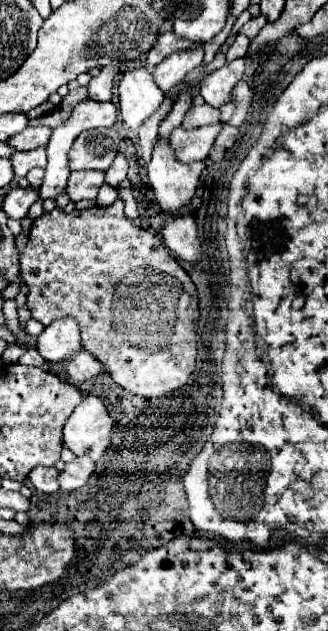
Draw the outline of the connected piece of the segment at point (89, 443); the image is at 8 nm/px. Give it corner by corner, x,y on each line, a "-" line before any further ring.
86,395
64,425
64,445
78,457
86,455
92,461
98,461
106,453
106,449
110,447
112,431
114,431
114,425
112,425
106,405
96,395

